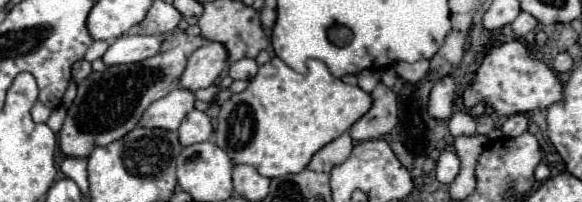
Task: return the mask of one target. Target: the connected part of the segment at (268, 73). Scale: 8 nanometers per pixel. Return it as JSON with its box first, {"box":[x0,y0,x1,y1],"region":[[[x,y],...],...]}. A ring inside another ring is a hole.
{"box":[214,56,372,178],"region":[[[274,56],[268,64],[260,66],[258,74],[250,80],[248,88],[240,94],[232,94],[220,108],[218,130],[214,134],[214,142],[226,150],[234,164],[250,164],[262,176],[276,178],[284,174],[296,174],[306,168],[310,158],[328,142],[336,140],[344,132],[350,130],[366,110],[370,110],[372,98],[360,86],[344,84],[340,78],[334,78],[324,62],[310,60],[308,74],[298,74],[290,66],[286,66],[278,56]]]}

